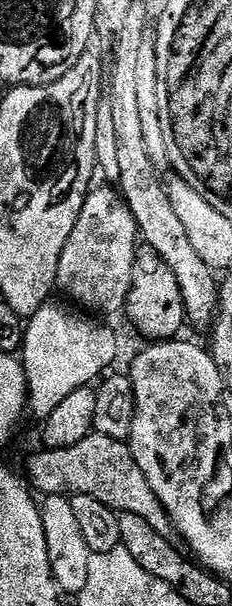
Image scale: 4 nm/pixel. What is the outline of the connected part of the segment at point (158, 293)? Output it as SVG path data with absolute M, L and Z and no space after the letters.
M142 243L135 254L133 263L133 277L131 278L131 290L125 300L124 315L129 315L129 320L146 336L146 341L156 342L158 340L172 340L178 335L181 327L186 327L185 307L183 296L179 290L179 284L175 282L175 274L171 274L171 266L159 258L159 254L149 244Z

